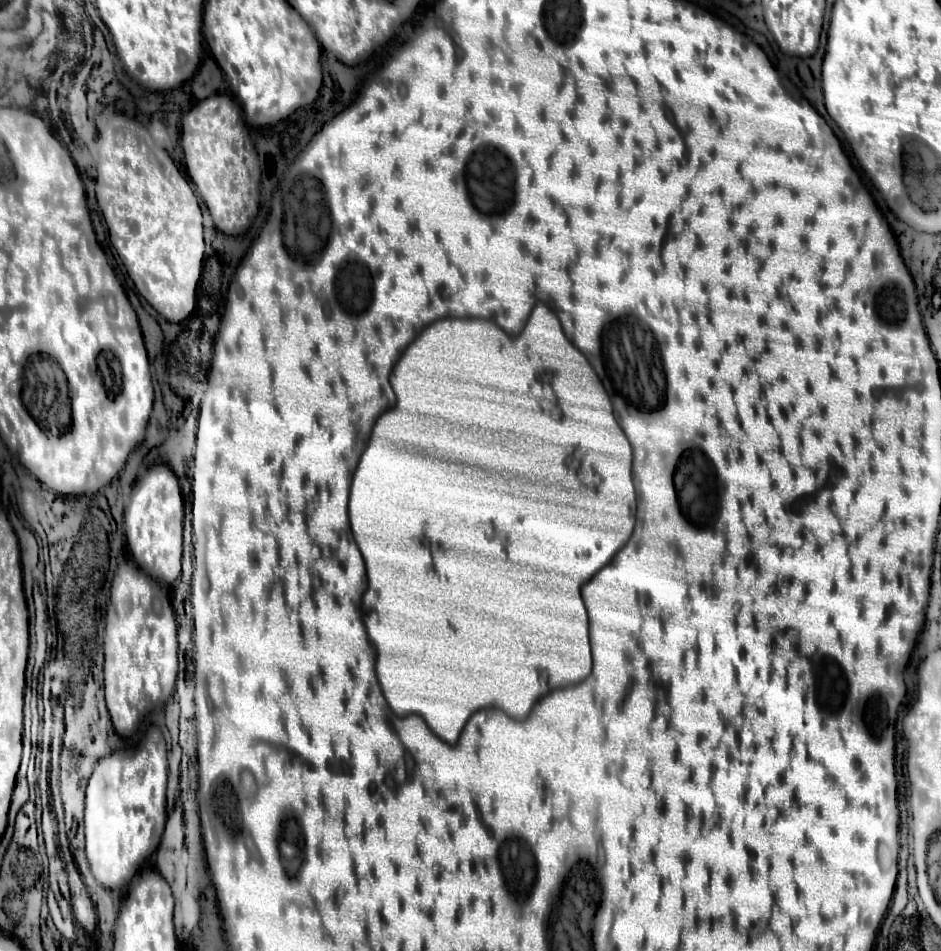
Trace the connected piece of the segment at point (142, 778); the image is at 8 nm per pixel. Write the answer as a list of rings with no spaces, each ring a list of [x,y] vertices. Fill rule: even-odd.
[[[158,727],[146,731],[136,753],[114,751],[96,761],[86,789],[86,857],[104,887],[122,889],[154,853],[164,833],[168,747]]]

